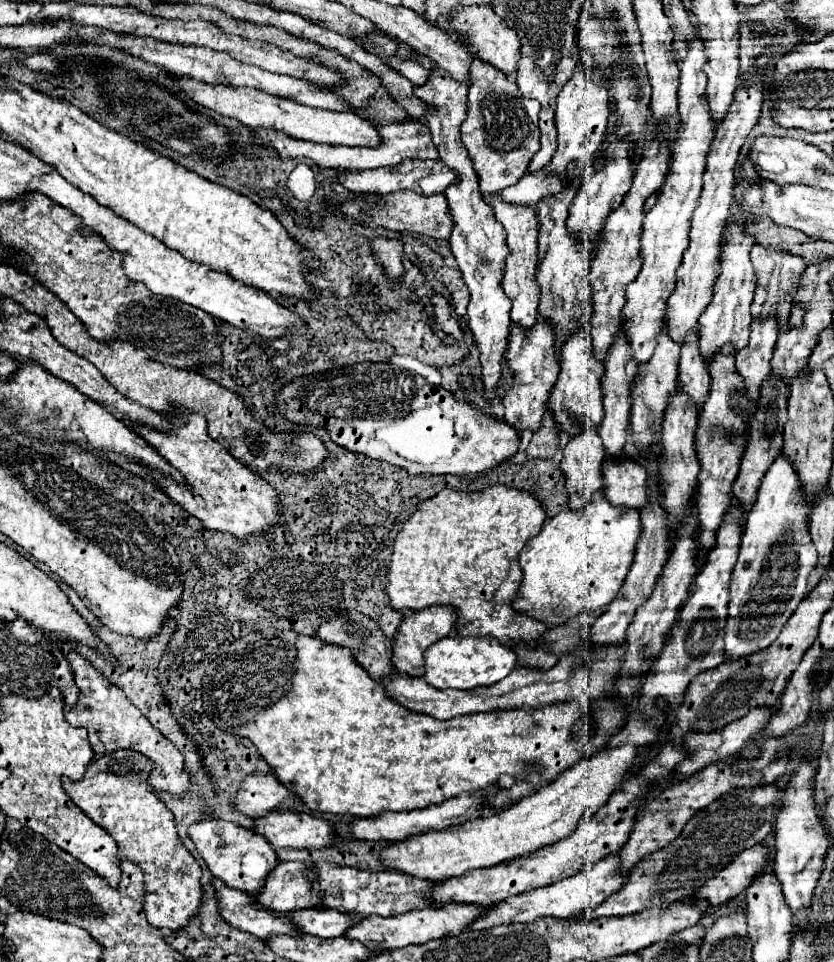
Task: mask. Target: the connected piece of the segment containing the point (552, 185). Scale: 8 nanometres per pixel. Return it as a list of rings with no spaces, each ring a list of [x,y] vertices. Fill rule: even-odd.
[[[540,173],[540,175],[528,175],[520,183],[506,187],[500,193],[500,197],[508,203],[536,207],[542,197],[556,195],[558,191],[562,191],[562,187],[564,187],[564,179],[560,179],[558,175]]]

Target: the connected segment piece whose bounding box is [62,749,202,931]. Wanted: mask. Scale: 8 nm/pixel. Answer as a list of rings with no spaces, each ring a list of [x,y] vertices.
[[[118,751],[92,763],[82,781],[62,777],[66,795],[118,843],[120,855],[134,861],[144,873],[144,913],[152,927],[176,931],[184,927],[202,901],[200,865],[182,845],[172,813],[146,783],[152,761],[136,751]]]

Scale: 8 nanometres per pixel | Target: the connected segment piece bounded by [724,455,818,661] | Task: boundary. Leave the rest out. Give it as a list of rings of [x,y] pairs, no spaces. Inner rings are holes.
[[[784,455],[762,479],[758,499],[746,517],[738,563],[732,571],[728,619],[724,629],[724,657],[734,661],[766,649],[778,635],[796,605],[806,597],[808,573],[816,567],[818,553],[808,533],[808,513],[802,483]]]

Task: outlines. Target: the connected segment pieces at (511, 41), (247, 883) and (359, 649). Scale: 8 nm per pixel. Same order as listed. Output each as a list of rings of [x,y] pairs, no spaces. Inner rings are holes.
[[[478,5],[478,7],[458,7],[454,11],[452,17],[440,17],[436,19],[436,25],[444,31],[456,33],[460,39],[464,39],[472,53],[476,53],[482,61],[498,67],[500,71],[514,73],[517,70],[518,61],[521,56],[521,41],[516,35],[514,29],[510,29],[508,25],[504,25],[504,21],[500,21],[500,17],[496,17],[496,13],[492,11],[490,5]]]
[[[206,819],[198,821],[188,827],[188,837],[194,841],[196,851],[206,861],[210,873],[218,879],[222,879],[228,887],[242,889],[246,893],[256,893],[264,885],[268,873],[278,865],[276,853],[268,841],[250,829],[240,827],[232,821],[220,821],[220,819]]]
[[[348,611],[342,617],[332,617],[330,621],[324,621],[324,625],[320,625],[316,635],[328,643],[348,647],[352,651],[352,657],[366,669],[366,673],[372,679],[382,681],[384,677],[388,677],[392,673],[392,651],[388,647],[388,637],[384,637],[384,633],[378,629],[376,621],[372,621],[370,617],[366,617],[358,611]]]

